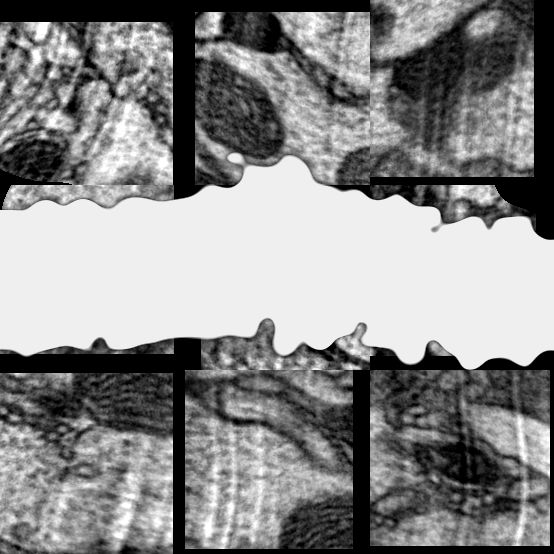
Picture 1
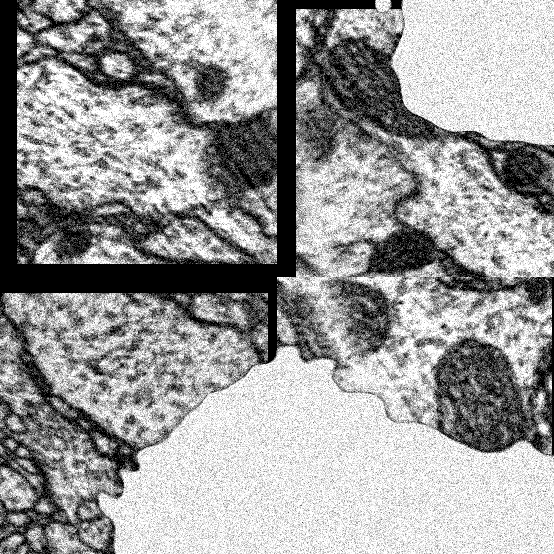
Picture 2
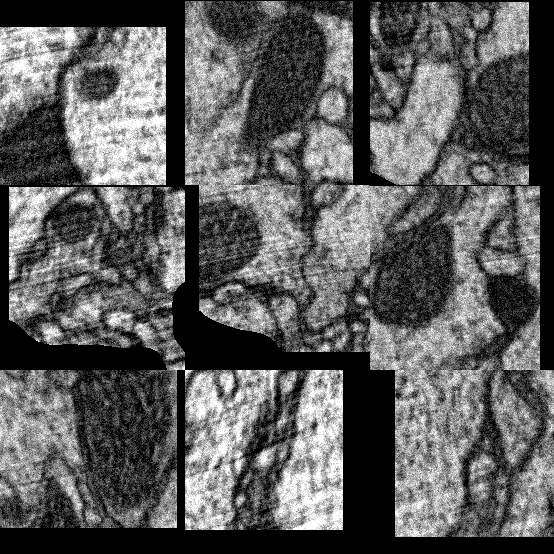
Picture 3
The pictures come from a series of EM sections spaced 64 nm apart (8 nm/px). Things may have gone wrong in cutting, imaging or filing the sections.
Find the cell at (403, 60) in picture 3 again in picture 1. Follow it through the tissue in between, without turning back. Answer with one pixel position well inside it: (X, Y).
(515, 468)

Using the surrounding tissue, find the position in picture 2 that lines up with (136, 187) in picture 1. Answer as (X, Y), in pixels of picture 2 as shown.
(127, 101)

